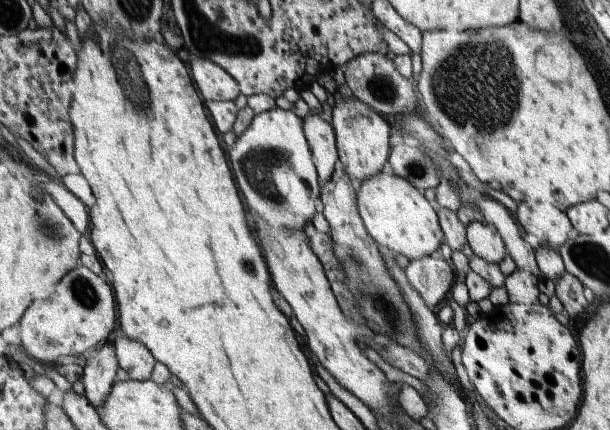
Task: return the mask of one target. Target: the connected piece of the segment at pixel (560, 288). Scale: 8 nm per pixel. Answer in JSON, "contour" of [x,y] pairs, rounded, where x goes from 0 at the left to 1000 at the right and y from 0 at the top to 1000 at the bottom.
{"contour":[[[926,626],[918,644],[910,649],[910,686],[923,709],[923,719],[933,728],[934,737],[948,735],[966,709],[952,653],[933,637]]]}

